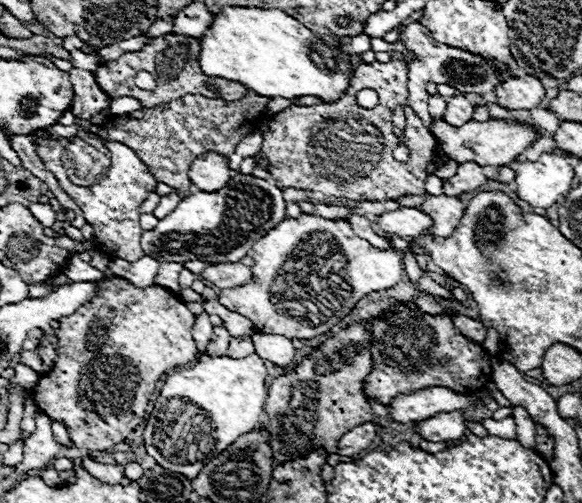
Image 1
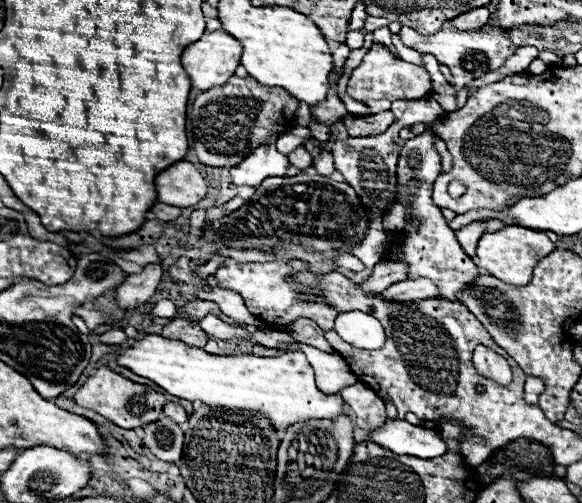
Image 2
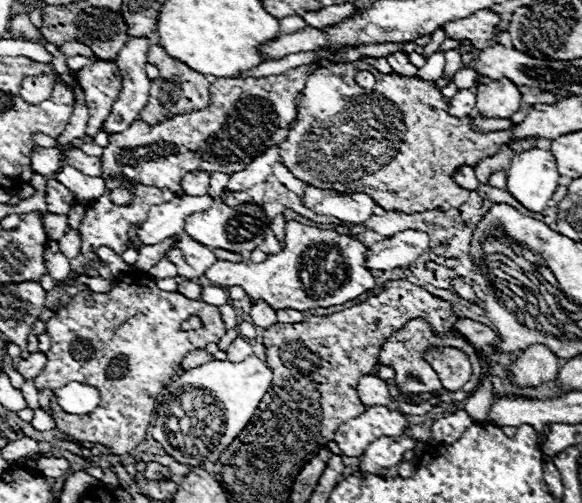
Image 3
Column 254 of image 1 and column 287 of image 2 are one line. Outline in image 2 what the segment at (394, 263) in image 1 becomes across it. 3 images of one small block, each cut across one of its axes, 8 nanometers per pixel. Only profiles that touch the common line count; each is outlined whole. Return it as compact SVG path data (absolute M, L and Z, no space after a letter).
M282 244L272 248L272 252L276 254L274 262L252 262L252 264L240 264L234 260L224 260L220 264L220 268L216 270L216 278L222 286L236 290L238 294L242 294L248 310L258 316L262 322L266 322L270 328L274 330L282 330L288 328L292 322L296 322L298 318L310 318L314 320L324 332L334 330L334 320L340 314L338 310L334 310L330 304L326 304L324 300L316 300L316 302L306 302L304 300L304 288L300 284L296 284L292 280L292 276L298 272L292 266L288 266L290 260L302 260L308 264L306 270L312 270L314 274L328 274L334 272L336 266L336 256L334 252L314 252L314 250L306 250L300 248L296 244Z

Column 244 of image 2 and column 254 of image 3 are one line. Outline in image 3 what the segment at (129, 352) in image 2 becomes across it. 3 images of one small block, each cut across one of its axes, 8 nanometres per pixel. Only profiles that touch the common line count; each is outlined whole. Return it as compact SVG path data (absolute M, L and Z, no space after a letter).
M248 356L244 362L212 360L198 368L184 370L184 374L178 376L168 388L170 392L174 392L174 388L186 388L186 384L194 384L194 388L210 392L210 396L214 396L214 400L222 404L222 412L226 412L226 432L222 432L222 440L218 440L218 452L224 452L232 444L232 440L240 434L240 430L244 430L244 426L250 422L262 396L270 390L272 370L256 356Z

